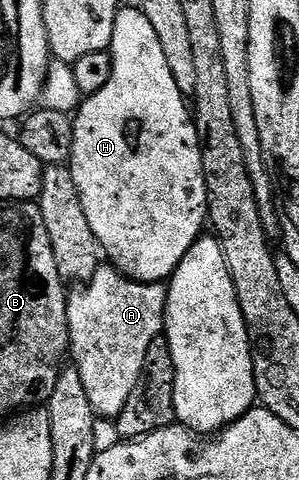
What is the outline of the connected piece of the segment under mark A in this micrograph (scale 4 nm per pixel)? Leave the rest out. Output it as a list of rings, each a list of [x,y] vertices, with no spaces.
[[[113,267],[98,269],[93,281],[69,290],[66,314],[70,324],[72,361],[74,357],[73,364],[80,379],[84,379],[84,391],[88,391],[88,403],[92,403],[94,412],[99,418],[118,418],[124,411],[132,391],[136,391],[142,374],[146,372],[148,351],[152,343],[164,333],[167,294],[165,284],[132,281],[128,277],[123,277]]]

